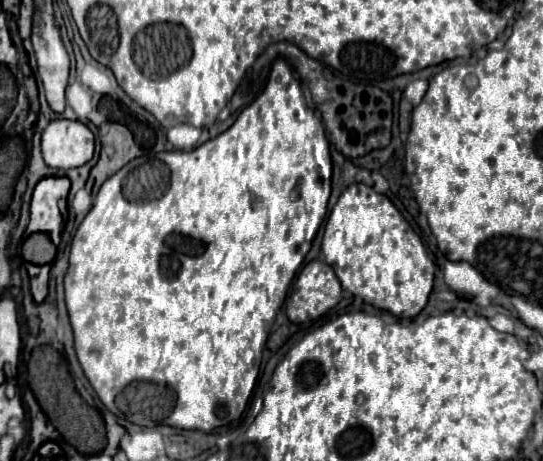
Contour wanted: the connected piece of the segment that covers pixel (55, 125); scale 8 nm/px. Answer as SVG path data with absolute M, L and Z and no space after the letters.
M57 118L43 132L43 158L49 166L69 170L83 166L93 158L95 136L79 120Z

